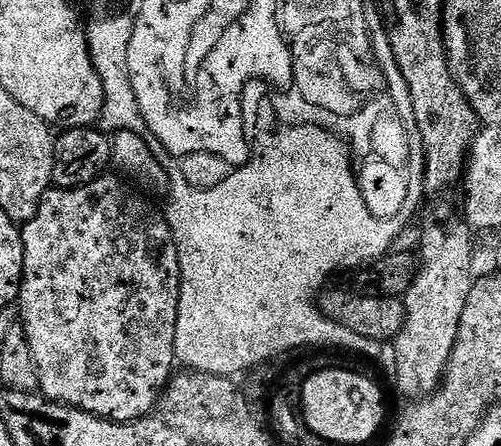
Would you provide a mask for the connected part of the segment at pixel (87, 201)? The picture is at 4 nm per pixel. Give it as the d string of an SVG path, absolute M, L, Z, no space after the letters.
M98 177L76 189L49 188L38 204L36 215L29 222L23 223L24 279L17 302L18 318L24 325L26 340L29 341L33 363L37 368L39 393L49 398L51 402L62 402L66 406L85 410L87 414L94 414L98 418L107 418L109 422L134 422L138 418L149 417L157 409L160 396L174 374L172 366L177 365L175 322L178 320L180 299L180 265L167 217L163 213L155 214L143 202L144 198L139 193L131 194L127 190L129 187L119 177L108 177Z

